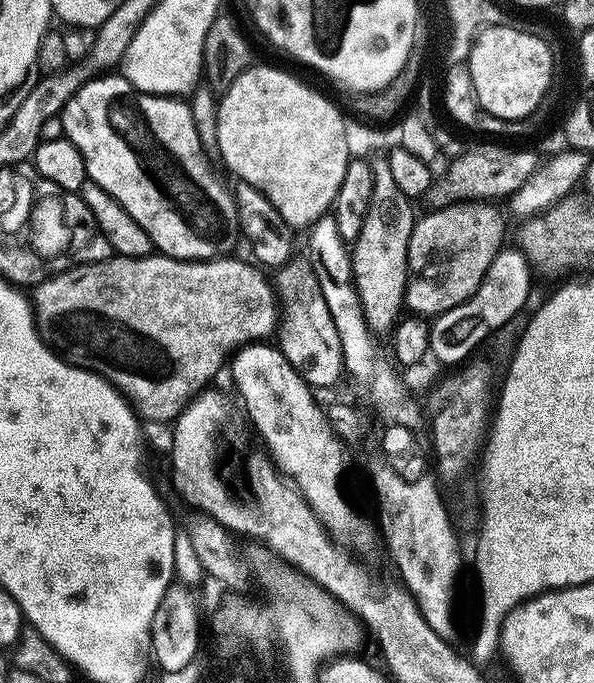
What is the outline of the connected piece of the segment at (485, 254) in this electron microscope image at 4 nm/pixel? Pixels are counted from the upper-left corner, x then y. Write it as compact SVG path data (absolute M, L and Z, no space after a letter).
M464 201L433 209L413 223L407 244L409 276L405 307L420 316L437 316L476 293L490 262L503 249L506 222L499 205Z

